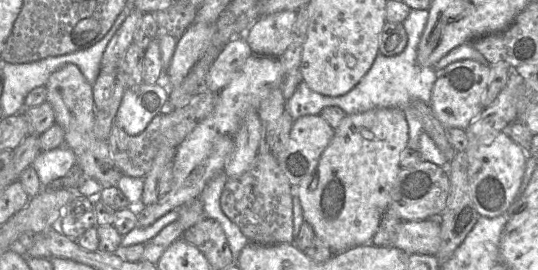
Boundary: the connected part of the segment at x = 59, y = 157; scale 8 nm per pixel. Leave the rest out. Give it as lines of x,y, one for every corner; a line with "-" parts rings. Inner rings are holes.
65,145
40,152
32,163
43,188
47,187
54,180
66,176
75,165
76,156

